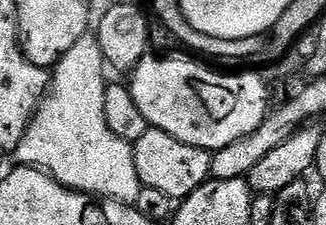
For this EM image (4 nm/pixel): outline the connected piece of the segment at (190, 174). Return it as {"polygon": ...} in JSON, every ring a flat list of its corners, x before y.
{"polygon":[[154,129,147,131,138,141,132,142,131,151,135,155,135,171,139,171,142,186,155,191,163,191,175,203,185,198,210,180,213,172,213,153,203,147,191,147,191,143,183,143,175,139,175,135,167,135,167,131]]}

